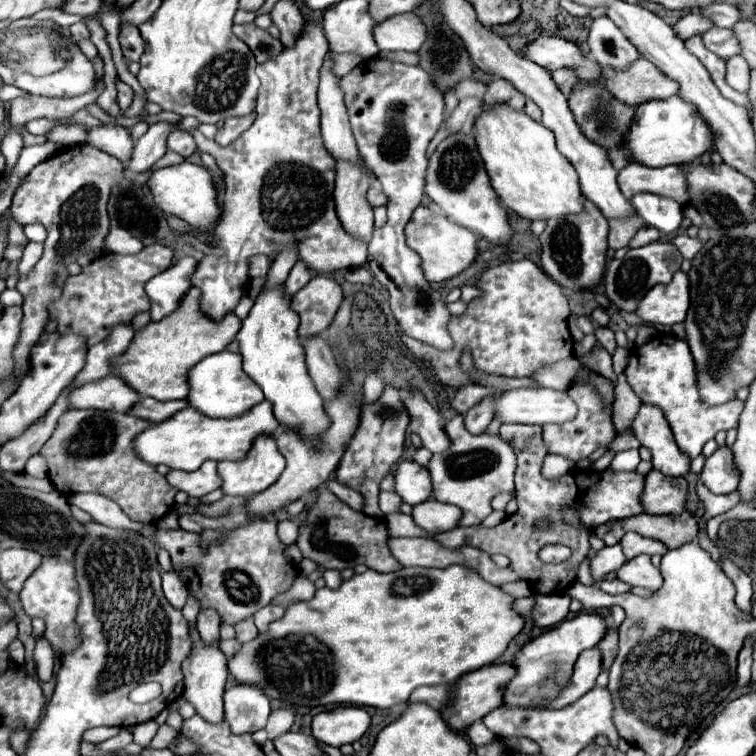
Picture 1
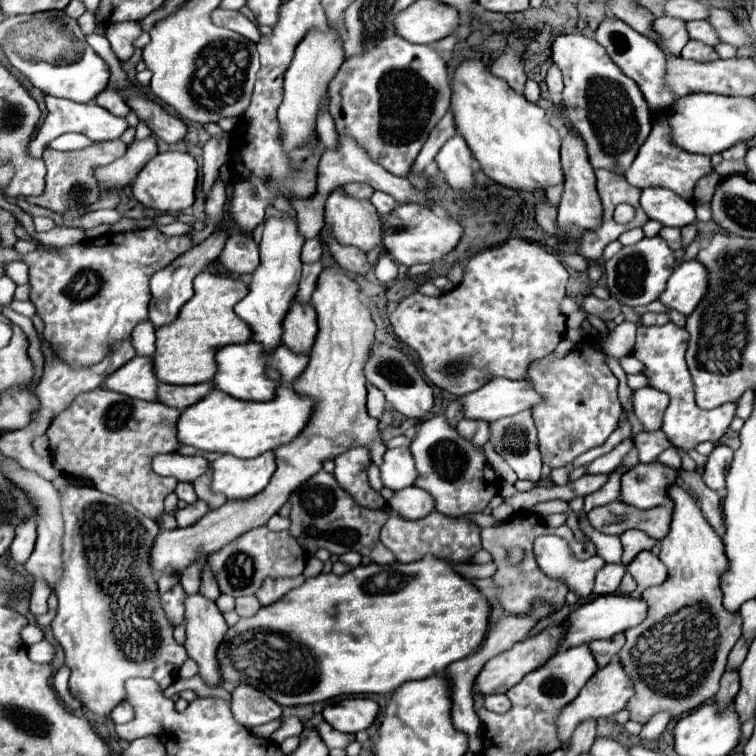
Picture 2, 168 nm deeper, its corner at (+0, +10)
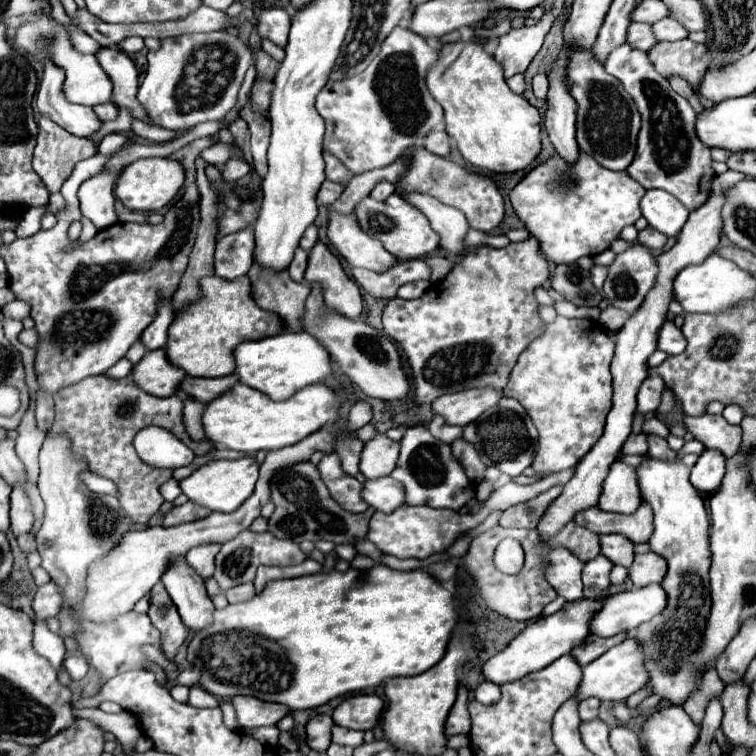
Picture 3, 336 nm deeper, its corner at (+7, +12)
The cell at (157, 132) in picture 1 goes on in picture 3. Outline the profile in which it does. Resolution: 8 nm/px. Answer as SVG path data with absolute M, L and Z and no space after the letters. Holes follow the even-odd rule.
M100 172L92 178L88 178L80 190L80 212L84 218L88 218L98 230L110 228L118 222L114 212L114 184L118 174L116 172Z

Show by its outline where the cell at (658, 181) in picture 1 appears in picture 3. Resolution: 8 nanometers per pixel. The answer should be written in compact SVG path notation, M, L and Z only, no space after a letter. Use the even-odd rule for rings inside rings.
M628 44L618 46L606 60L604 68L608 74L622 82L624 90L634 98L642 114L636 158L626 172L646 190L662 188L676 196L688 210L700 208L710 196L714 160L710 156L710 148L696 136L696 112L688 100L670 88L670 82L654 70L644 52L634 50Z

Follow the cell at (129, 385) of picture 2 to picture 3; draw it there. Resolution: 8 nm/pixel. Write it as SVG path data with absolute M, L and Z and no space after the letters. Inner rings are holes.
M158 348L144 354L144 358L134 366L130 378L144 392L150 392L154 396L172 396L176 394L176 388L180 386L180 380L184 380L184 376L184 370L176 368L168 360L166 348Z

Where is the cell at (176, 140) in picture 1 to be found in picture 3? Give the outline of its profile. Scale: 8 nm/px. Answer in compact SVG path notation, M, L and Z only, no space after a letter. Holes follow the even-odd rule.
M100 48L96 52L96 60L114 84L114 104L130 108L134 118L144 120L146 114L136 100L138 72L132 58L126 56L126 52L122 52L120 48Z

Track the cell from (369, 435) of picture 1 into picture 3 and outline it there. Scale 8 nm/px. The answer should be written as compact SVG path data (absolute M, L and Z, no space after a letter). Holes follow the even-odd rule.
M326 454L320 464L318 464L320 478L324 480L326 488L330 490L330 496L348 512L364 512L368 504L360 498L362 484L354 478L348 476L342 466L340 458L336 454Z

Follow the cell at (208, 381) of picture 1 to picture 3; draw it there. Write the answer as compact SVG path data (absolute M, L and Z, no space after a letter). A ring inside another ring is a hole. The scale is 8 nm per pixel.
M284 332L262 340L242 342L234 350L234 356L240 382L268 394L272 400L288 400L300 388L322 382L334 372L328 350L308 332Z

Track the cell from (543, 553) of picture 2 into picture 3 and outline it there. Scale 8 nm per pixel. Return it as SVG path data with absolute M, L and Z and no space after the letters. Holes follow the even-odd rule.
M554 548L546 556L546 578L558 596L568 602L582 598L582 566L584 564L566 548Z

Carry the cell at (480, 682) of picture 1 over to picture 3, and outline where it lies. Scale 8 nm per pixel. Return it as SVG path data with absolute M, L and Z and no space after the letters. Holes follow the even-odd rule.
M576 600L576 602L566 602L562 610L558 610L552 616L540 618L538 622L526 626L508 646L506 650L498 652L496 656L492 656L486 664L484 664L484 676L486 680L494 682L494 684L504 684L504 682L512 682L518 680L530 672L536 672L548 664L552 664L554 660L558 660L564 654L570 654L572 648L576 648L576 644L584 642L586 636L590 634L588 624L592 622L592 616L596 614L596 610L600 610L602 600Z

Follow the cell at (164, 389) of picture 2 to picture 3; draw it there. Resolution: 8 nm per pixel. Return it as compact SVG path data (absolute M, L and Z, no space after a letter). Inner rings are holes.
M236 374L232 376L222 376L222 378L192 378L186 376L180 384L180 392L208 404L214 400L214 396L224 394L228 388L232 388L236 384Z

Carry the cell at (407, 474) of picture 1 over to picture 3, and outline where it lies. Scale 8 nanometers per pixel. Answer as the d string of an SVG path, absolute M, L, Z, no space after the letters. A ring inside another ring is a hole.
M376 434L372 440L364 442L362 454L360 454L360 472L364 478L380 478L388 476L398 462L398 450L400 444L392 442L386 434Z

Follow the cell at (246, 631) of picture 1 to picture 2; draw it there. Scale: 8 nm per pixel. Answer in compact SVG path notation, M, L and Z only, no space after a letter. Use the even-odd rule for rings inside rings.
M243 596L243 598L237 598L235 600L235 612L241 616L241 618L251 618L257 614L257 610L261 608L259 600L255 596Z

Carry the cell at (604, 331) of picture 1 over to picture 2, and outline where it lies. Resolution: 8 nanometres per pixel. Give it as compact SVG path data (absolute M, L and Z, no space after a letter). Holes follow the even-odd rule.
M589 294L583 304L581 304L589 314L593 316L599 316L601 320L615 320L615 316L621 312L621 304L615 300L615 298L609 298L609 300L599 300L595 298L593 294Z

